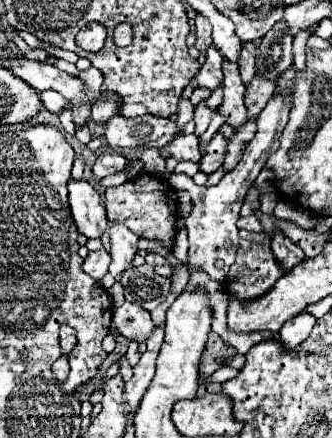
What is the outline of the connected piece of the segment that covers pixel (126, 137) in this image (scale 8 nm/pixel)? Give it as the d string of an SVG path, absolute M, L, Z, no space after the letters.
M150 114L136 118L114 116L104 124L104 128L104 138L108 146L126 158L136 156L140 150L146 148L162 148L176 136L174 122Z

